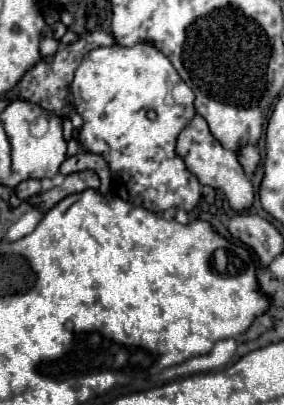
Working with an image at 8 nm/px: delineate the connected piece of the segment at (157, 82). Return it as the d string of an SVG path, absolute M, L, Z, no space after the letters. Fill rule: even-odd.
M135 44L133 48L113 46L99 46L91 50L81 66L75 70L75 78L71 82L71 102L79 116L83 118L83 126L79 130L79 144L83 152L95 152L103 156L111 170L111 184L113 194L135 204L143 206L149 212L165 212L169 208L181 208L191 212L201 200L201 184L195 180L195 174L187 172L183 160L175 152L175 140L187 124L191 124L191 116L197 114L193 102L193 90L181 80L175 72L173 64L159 52L155 46L149 44ZM153 110L157 114L155 120L147 118L147 112Z

